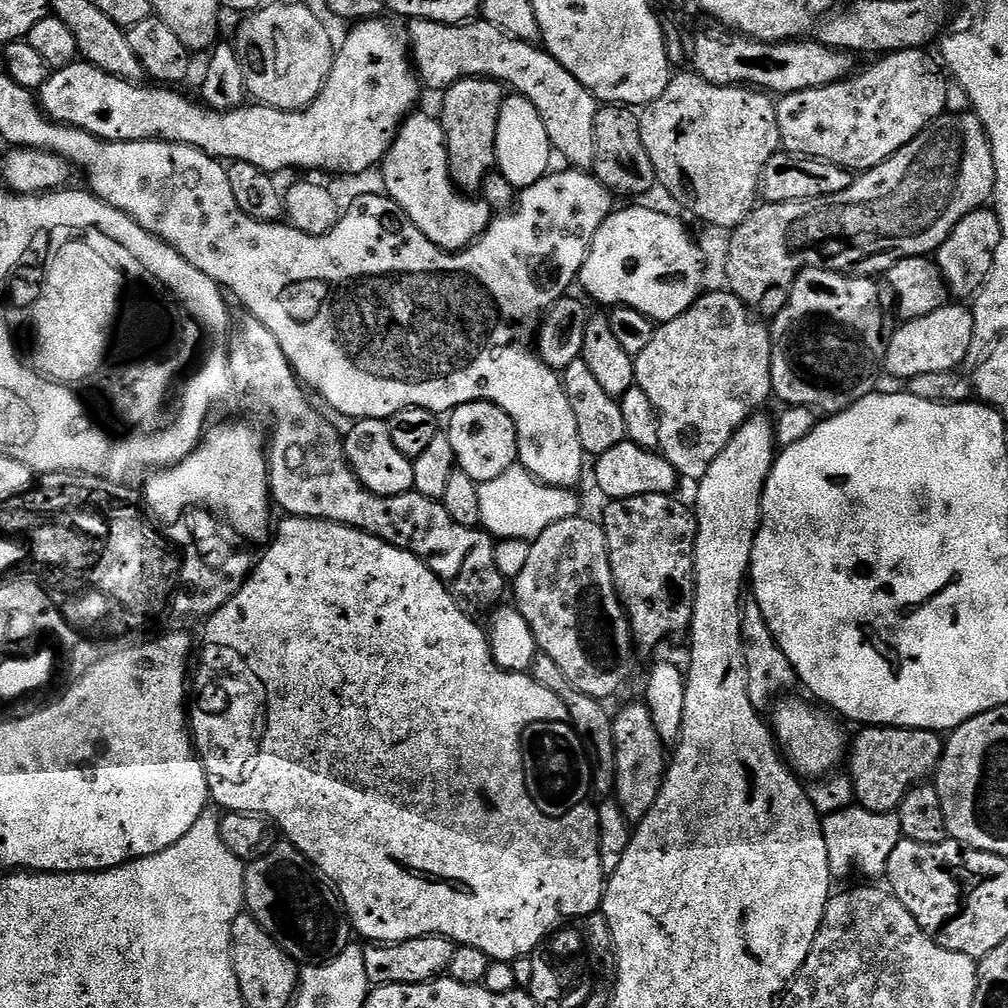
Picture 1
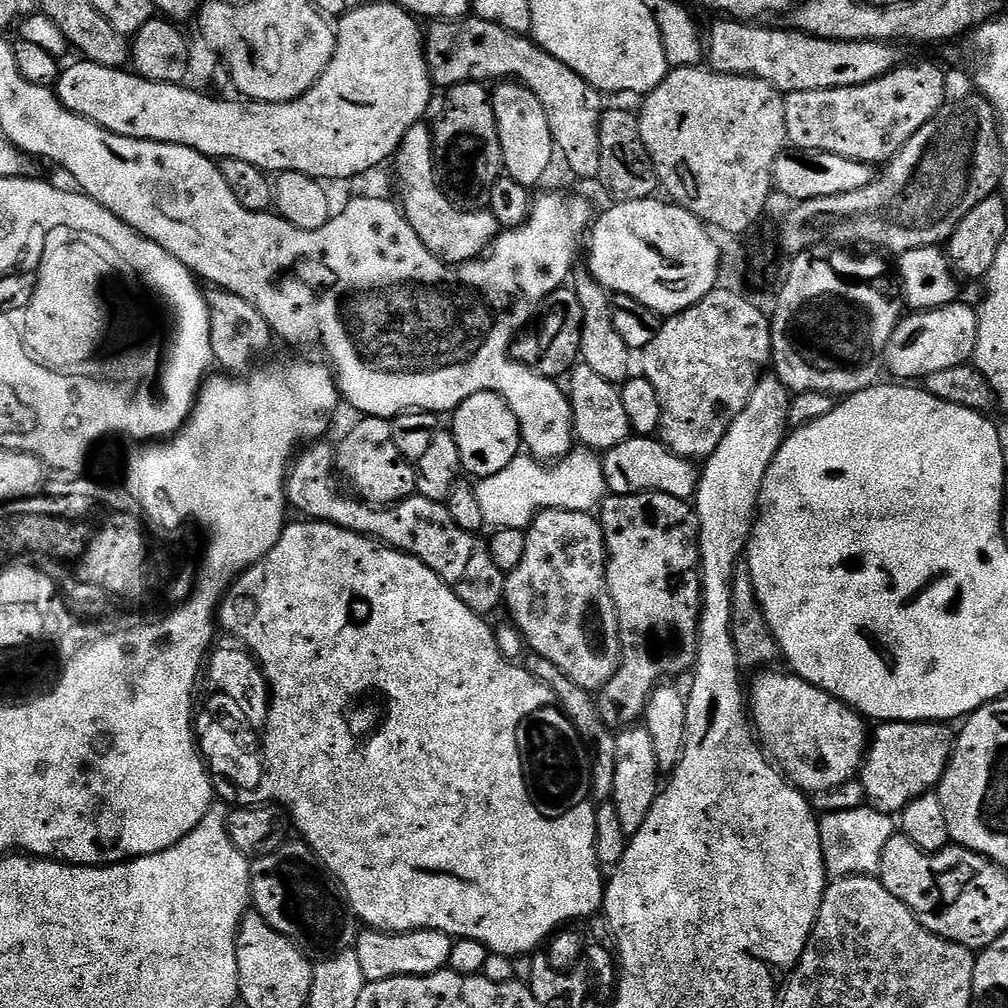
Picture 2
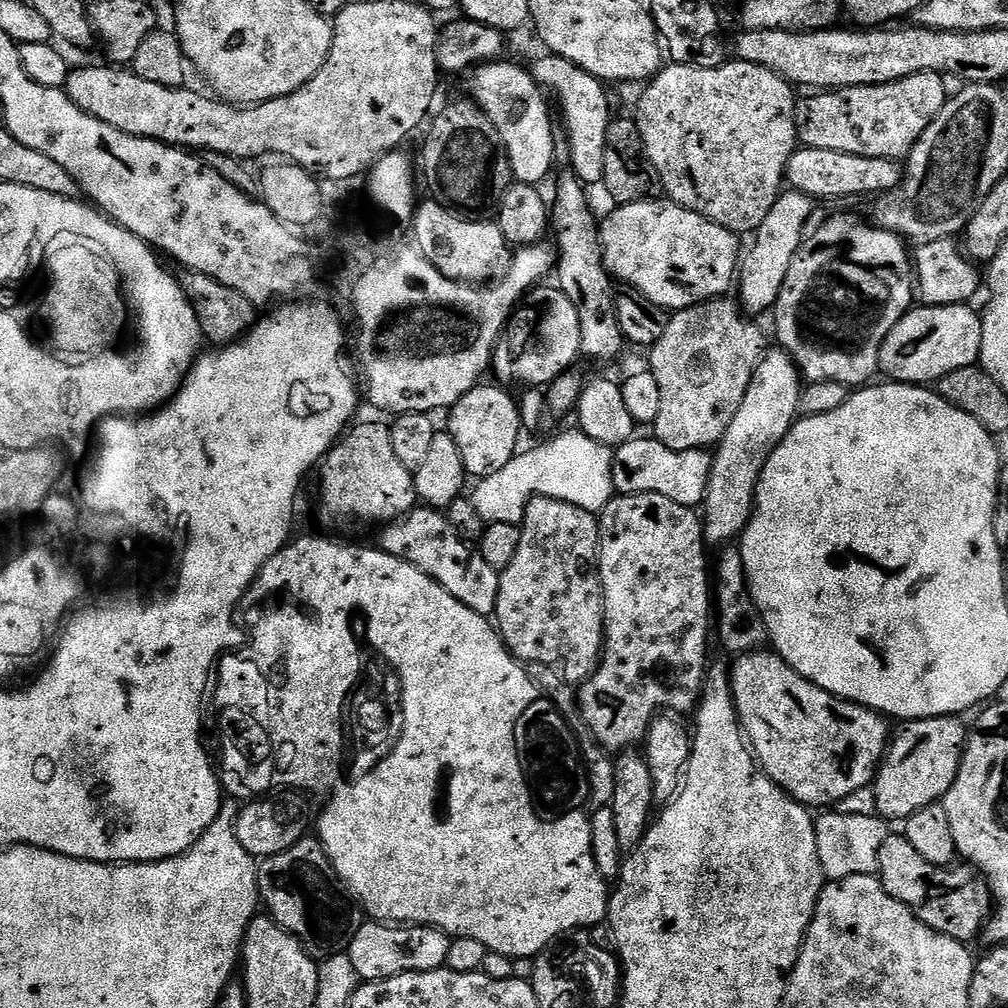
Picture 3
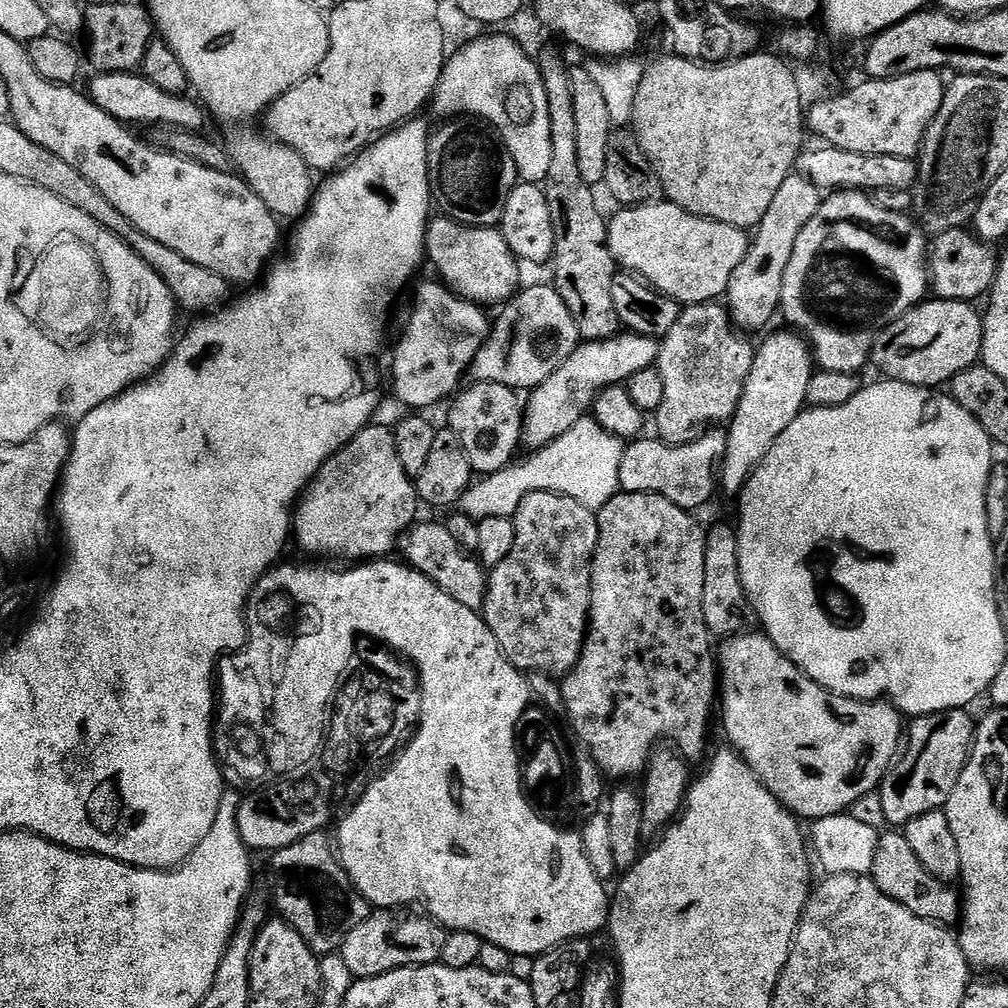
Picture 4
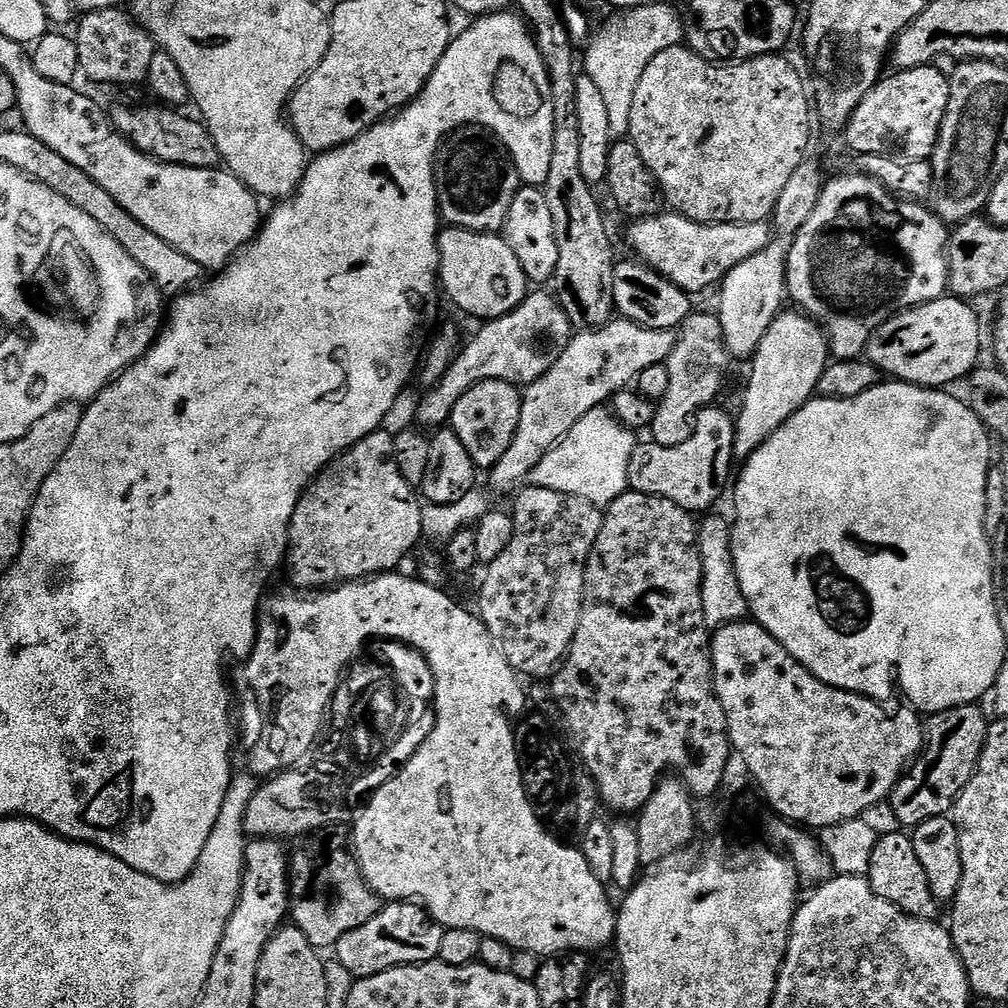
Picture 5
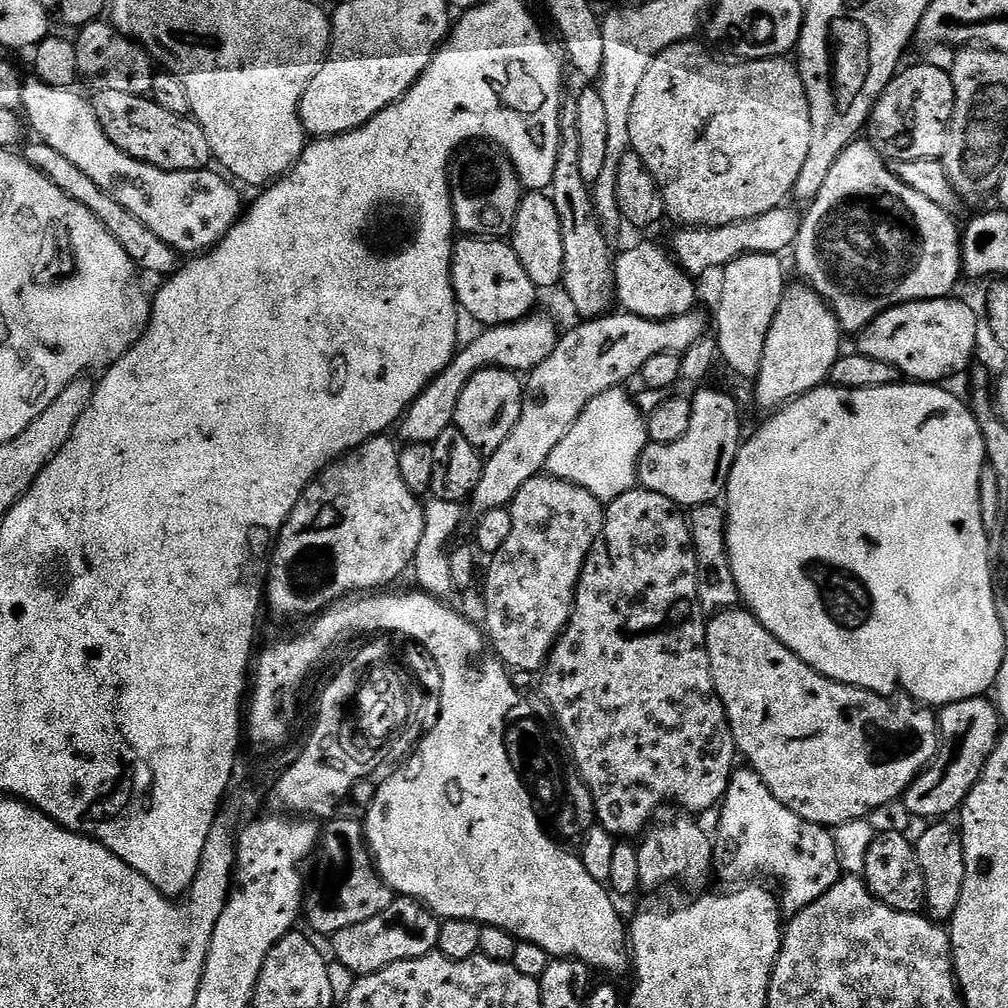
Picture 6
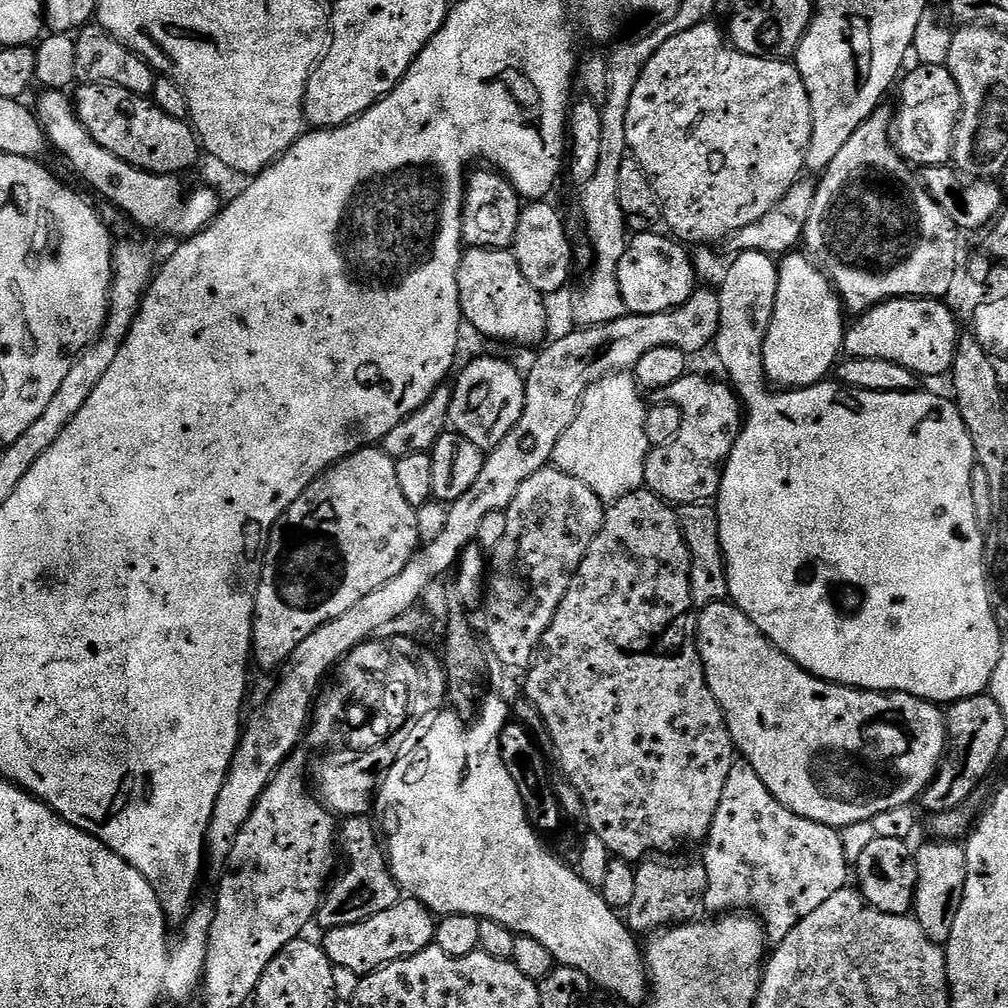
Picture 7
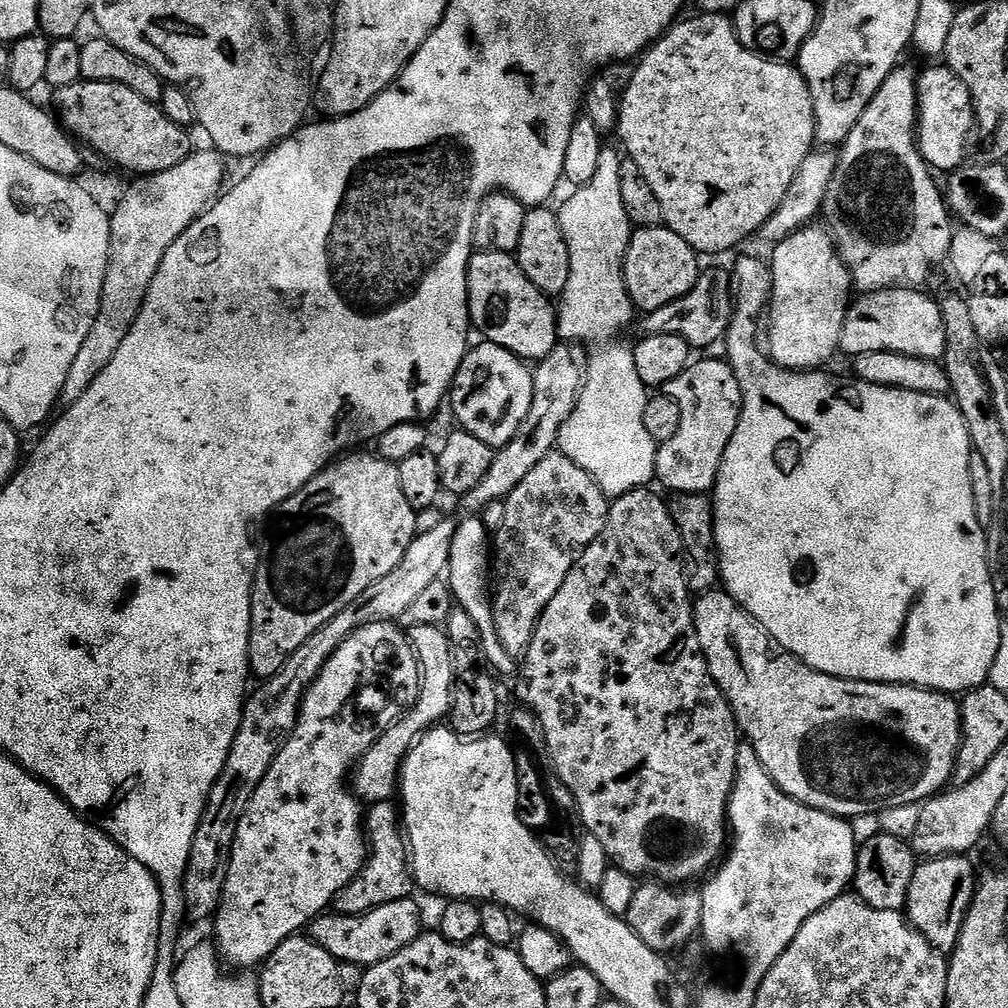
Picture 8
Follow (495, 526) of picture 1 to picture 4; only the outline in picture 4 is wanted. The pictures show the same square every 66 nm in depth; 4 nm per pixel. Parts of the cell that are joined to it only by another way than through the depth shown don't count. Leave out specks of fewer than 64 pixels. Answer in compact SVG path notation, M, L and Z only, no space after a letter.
M591 418L579 420L562 438L554 438L545 448L537 448L528 457L489 476L481 475L460 499L459 511L475 520L515 517L522 498L531 492L557 492L582 502L582 506L599 510L621 491L620 467L625 441L602 430Z

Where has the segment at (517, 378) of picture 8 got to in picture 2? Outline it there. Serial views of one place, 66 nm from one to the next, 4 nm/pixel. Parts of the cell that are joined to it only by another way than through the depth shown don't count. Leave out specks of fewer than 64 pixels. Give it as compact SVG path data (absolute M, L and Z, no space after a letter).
M493 392L474 394L466 398L451 413L450 431L454 442L458 442L460 467L475 478L483 478L490 474L498 474L498 470L506 470L514 458L521 455L520 423L514 418L514 410L510 410L507 400Z

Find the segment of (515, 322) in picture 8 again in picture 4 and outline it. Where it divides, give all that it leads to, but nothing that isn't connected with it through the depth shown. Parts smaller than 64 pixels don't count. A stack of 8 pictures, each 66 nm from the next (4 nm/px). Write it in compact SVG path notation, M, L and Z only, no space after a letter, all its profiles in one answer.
M447 218L429 219L424 251L427 259L440 271L439 279L457 296L472 304L507 305L521 287L520 268L516 255L506 246L499 227L471 228Z

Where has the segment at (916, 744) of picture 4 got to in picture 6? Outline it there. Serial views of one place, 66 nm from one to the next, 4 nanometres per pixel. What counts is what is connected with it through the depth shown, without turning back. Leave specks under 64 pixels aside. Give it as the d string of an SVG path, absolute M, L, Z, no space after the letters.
M984 696L966 698L962 702L945 704L938 712L938 735L940 746L936 750L936 757L932 763L916 777L916 781L909 786L902 797L902 803L913 818L920 816L932 816L928 818L948 818L948 815L955 813L970 794L970 790L978 782L983 774L986 762L994 750L997 740L1002 735L1002 721L1000 713L996 711L996 705L991 699Z

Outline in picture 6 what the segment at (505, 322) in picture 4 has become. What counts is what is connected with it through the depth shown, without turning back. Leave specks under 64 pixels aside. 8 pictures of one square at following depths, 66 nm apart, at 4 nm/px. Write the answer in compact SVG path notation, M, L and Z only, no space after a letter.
M529 315L523 320L515 320L512 324L497 324L483 329L481 336L476 336L468 345L461 347L451 362L420 391L415 402L400 417L398 429L399 439L404 444L433 444L442 434L442 430L453 427L458 398L462 398L462 390L466 390L466 382L483 368L504 368L508 372L527 374L536 368L554 350L558 339L556 324L548 316Z

